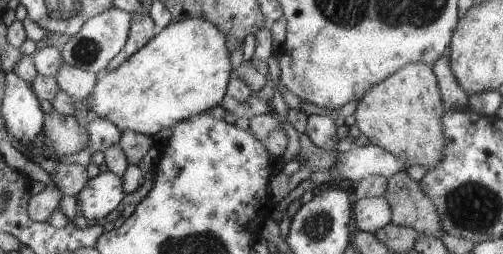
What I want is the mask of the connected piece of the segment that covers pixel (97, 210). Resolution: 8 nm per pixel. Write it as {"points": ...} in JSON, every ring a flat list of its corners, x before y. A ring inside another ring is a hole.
{"points":[[100,172,77,193,79,213,91,223,99,223,114,211,126,195,122,178,114,172]]}

